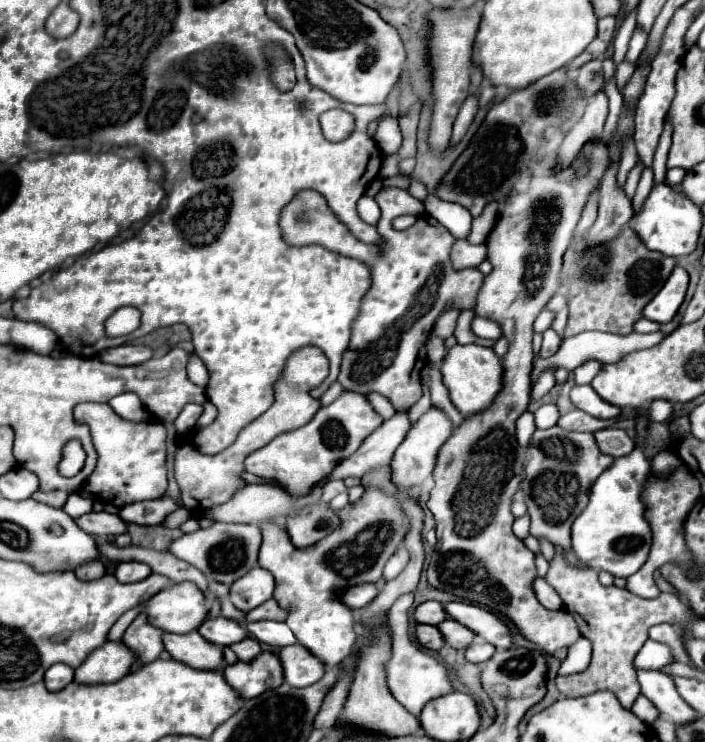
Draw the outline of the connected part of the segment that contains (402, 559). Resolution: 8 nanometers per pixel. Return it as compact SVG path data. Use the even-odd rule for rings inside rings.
M399 547L399 549L395 551L395 555L387 561L387 565L385 565L385 569L383 569L383 579L385 579L385 581L395 579L395 577L405 569L407 561L409 561L409 551L407 551L405 547Z

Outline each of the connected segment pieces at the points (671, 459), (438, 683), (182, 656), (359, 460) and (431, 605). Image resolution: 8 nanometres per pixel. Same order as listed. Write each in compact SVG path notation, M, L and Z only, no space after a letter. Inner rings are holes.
M661 451L653 457L651 461L651 471L655 475L661 475L663 471L671 471L671 473L681 467L683 461L679 459L679 455L675 451Z
M403 595L389 613L389 633L391 633L391 659L385 663L387 669L387 685L391 695L411 713L419 715L421 709L433 697L441 697L453 691L453 683L449 679L447 667L433 655L427 655L417 641L409 635L411 629L411 609L413 609L413 595Z
M199 629L183 635L163 633L163 645L175 661L183 661L195 669L219 669L223 661L221 647L203 641L203 637L199 637Z
M397 411L391 419L383 421L383 425L375 429L375 433L371 433L349 459L339 463L335 471L327 477L327 481L345 479L349 475L363 477L383 465L389 465L395 449L403 443L409 429L411 429L409 411Z
M425 601L423 605L419 605L415 609L415 619L419 623L427 623L427 625L439 625L447 619L447 613L443 613L443 603L439 601Z

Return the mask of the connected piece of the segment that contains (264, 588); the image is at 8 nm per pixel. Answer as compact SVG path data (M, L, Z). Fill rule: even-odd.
M255 567L239 581L235 581L235 585L231 585L229 599L239 611L243 611L243 615L247 615L251 609L271 599L273 589L275 589L275 579L271 577L271 573L267 573L261 567Z

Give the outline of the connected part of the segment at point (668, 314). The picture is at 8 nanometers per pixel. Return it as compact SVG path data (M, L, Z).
M677 265L673 269L671 277L667 279L667 283L657 293L657 297L651 299L647 307L643 307L643 317L649 321L655 321L655 323L671 321L675 317L679 305L685 299L687 283L689 283L687 271L681 265Z

